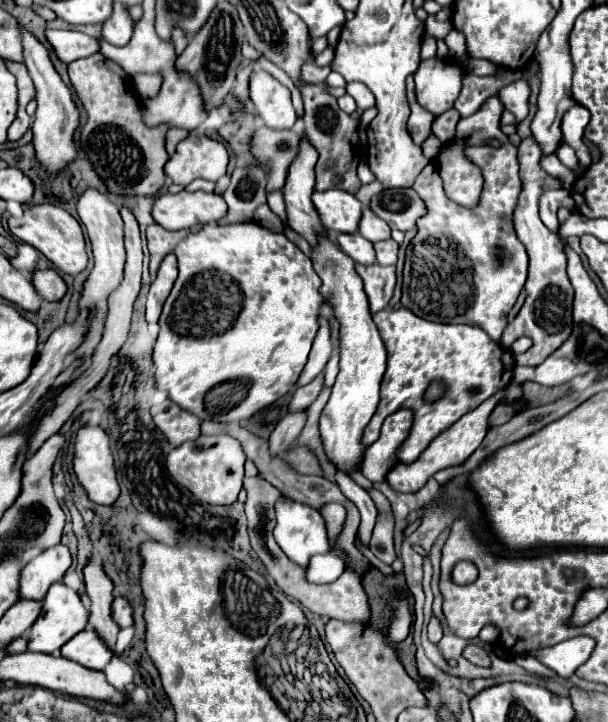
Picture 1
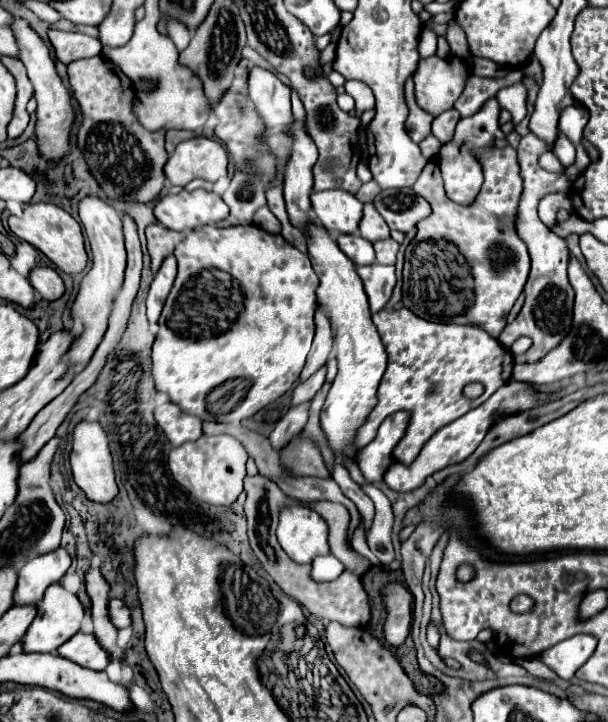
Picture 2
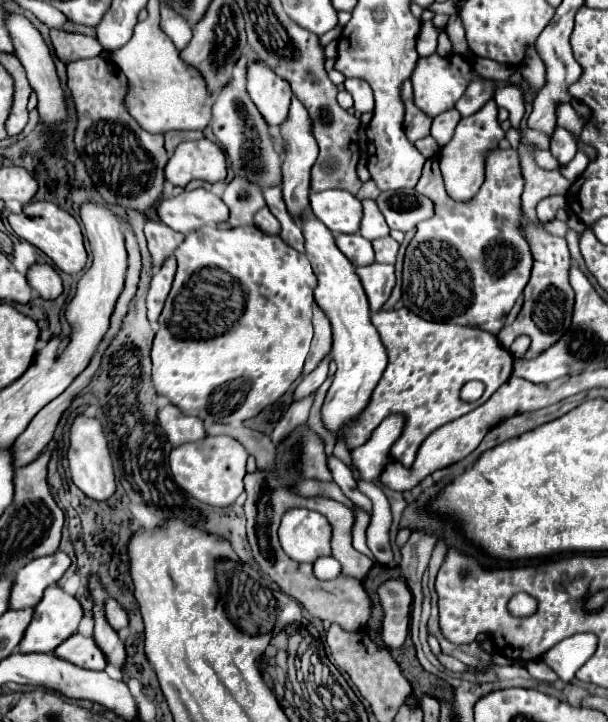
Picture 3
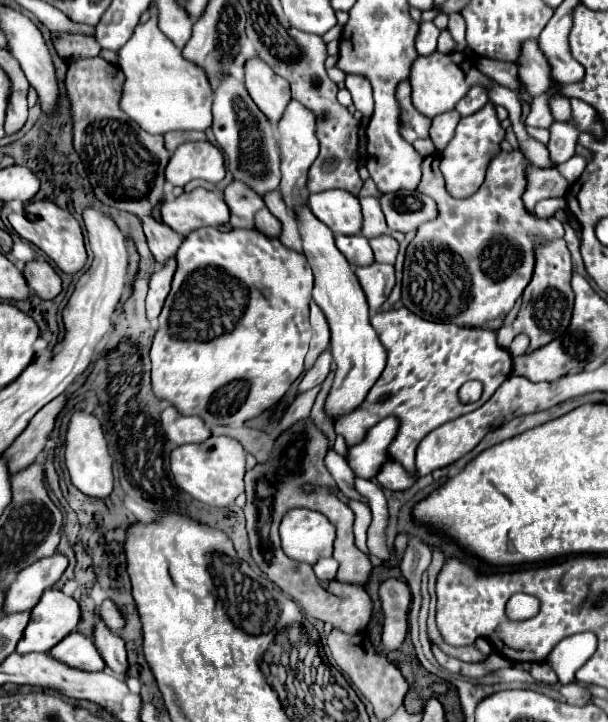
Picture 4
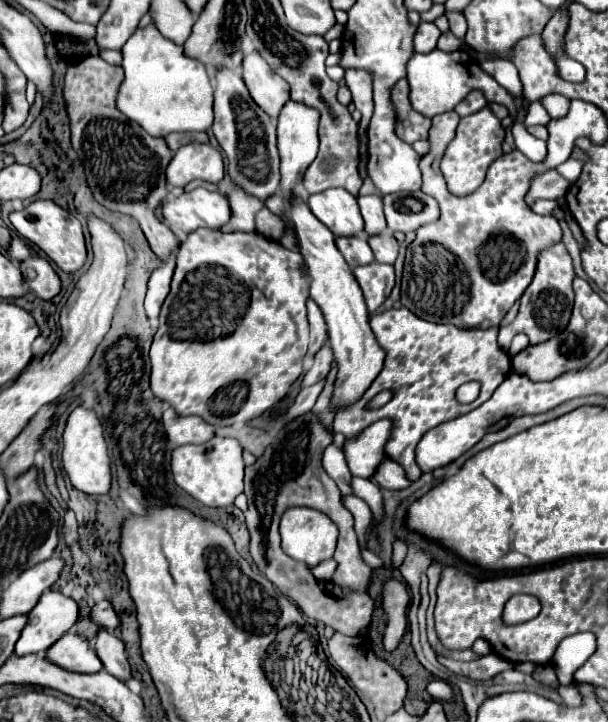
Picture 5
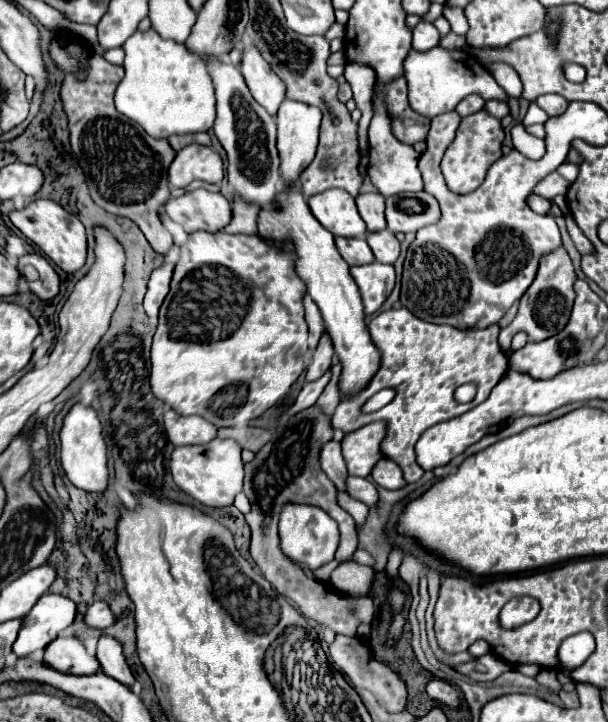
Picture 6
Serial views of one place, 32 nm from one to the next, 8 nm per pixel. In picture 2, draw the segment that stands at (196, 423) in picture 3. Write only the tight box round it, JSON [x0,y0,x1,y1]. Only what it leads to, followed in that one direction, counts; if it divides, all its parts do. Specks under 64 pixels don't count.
[154,402,204,446]

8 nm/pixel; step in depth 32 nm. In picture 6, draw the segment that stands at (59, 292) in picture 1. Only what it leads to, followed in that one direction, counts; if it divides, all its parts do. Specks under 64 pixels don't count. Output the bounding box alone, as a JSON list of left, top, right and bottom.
[18,252,60,300]

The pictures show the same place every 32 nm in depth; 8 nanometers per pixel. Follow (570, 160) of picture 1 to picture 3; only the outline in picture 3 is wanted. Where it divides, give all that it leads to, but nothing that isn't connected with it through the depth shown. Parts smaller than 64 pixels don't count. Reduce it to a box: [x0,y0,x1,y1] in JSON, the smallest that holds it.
[549,126,576,164]

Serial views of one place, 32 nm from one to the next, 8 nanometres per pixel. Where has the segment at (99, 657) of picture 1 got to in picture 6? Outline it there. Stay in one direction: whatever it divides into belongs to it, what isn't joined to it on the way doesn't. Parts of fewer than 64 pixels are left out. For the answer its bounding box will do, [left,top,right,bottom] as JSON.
[44,636,100,674]

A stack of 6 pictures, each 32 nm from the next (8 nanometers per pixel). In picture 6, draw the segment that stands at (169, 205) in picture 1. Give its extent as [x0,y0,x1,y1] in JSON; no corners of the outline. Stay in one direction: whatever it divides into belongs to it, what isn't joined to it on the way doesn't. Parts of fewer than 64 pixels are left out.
[166,190,232,232]

